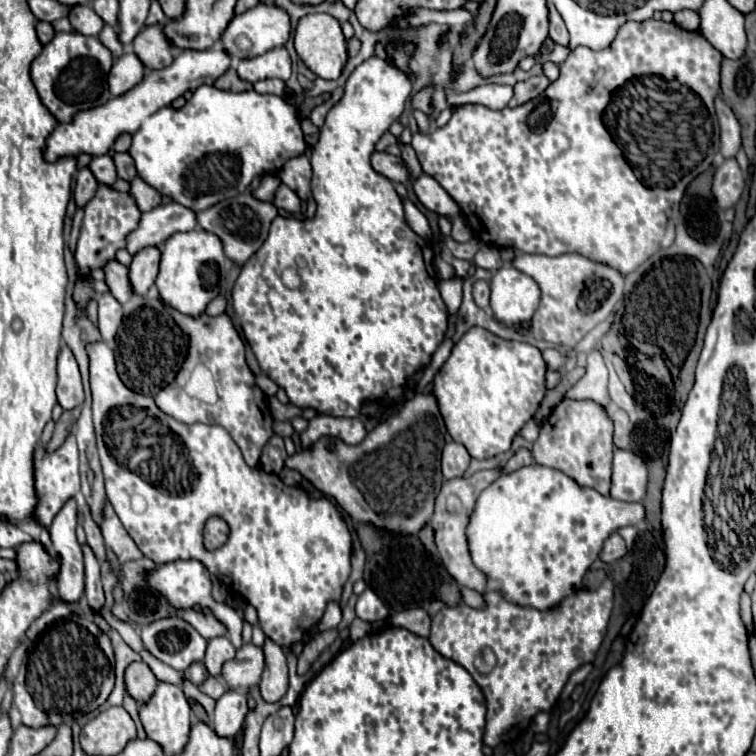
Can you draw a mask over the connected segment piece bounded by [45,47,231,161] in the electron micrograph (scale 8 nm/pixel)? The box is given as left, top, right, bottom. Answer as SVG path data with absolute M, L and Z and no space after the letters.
M183 49L177 53L175 61L169 67L147 71L143 81L135 85L131 91L127 91L121 97L113 97L107 107L95 107L95 111L83 111L83 115L75 115L75 123L59 123L55 131L47 139L47 151L45 159L55 161L63 155L77 157L79 153L91 153L91 155L105 155L109 153L111 145L121 133L135 133L143 119L159 111L161 107L171 105L177 97L181 97L187 91L195 91L199 85L213 85L217 77L221 77L231 67L231 55L225 49Z

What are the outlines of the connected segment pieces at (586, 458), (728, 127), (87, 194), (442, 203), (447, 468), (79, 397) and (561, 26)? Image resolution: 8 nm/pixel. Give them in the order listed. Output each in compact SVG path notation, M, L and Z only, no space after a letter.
M565 397L543 421L541 435L533 443L533 459L537 465L545 465L565 473L579 487L595 489L601 495L609 495L611 457L613 457L611 439L613 439L613 427L603 407L591 401L573 401Z
M717 97L715 99L717 115L719 115L719 125L721 125L721 155L725 159L735 157L737 151L741 149L741 125L733 111Z
M81 167L77 173L77 185L75 185L75 193L73 193L77 205L85 205L95 195L95 189L97 189L95 175L91 173L89 167Z
M421 175L419 179L415 179L413 189L415 189L415 195L419 197L419 201L427 209L431 209L439 215L449 215L449 217L455 217L461 213L459 203L429 175Z
M447 443L443 447L443 455L441 455L441 469L445 479L455 479L455 477L463 477L463 473L467 471L471 461L469 451L465 449L465 445L461 443Z
M63 347L57 359L57 401L63 409L75 409L85 401L81 373L69 347Z
M549 3L549 37L557 43L567 47L569 45L569 31L561 19L561 15L555 11L555 7Z

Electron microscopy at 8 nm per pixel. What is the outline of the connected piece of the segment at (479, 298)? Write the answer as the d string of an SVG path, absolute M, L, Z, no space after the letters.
M475 281L473 285L473 299L481 309L489 307L489 283L487 281Z

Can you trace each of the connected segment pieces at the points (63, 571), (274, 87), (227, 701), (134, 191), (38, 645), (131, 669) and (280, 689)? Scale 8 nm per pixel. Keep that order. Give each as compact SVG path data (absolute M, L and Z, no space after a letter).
M71 497L63 509L55 515L49 535L53 541L55 555L59 557L59 573L57 587L59 599L67 603L75 603L83 597L83 551L77 543L77 501Z
M263 79L255 83L255 91L259 93L273 93L273 95L283 95L285 83L281 79Z
M229 689L217 701L215 721L213 721L217 735L235 737L241 731L245 717L249 713L247 701L249 701L249 691L241 691L241 689Z
M135 177L131 181L131 191L129 193L137 199L141 211L151 211L157 205L161 205L161 201L163 201L163 195L157 189L153 189L149 183L145 183L141 177Z
M79 615L55 619L37 635L33 645L29 647L27 657L19 667L19 673L13 679L13 705L19 709L23 723L35 729L45 725L59 725L63 721L63 715L87 715L107 701L115 683L113 665L115 659L111 639L91 619Z
M137 661L127 667L125 685L127 685L127 693L131 697L135 697L137 701L147 701L157 687L157 677L153 675L153 671L149 669L147 663Z
M271 639L265 641L263 651L265 651L267 667L263 671L263 679L259 681L259 691L267 703L277 703L285 697L287 687L289 687L285 651L279 645L271 643Z

